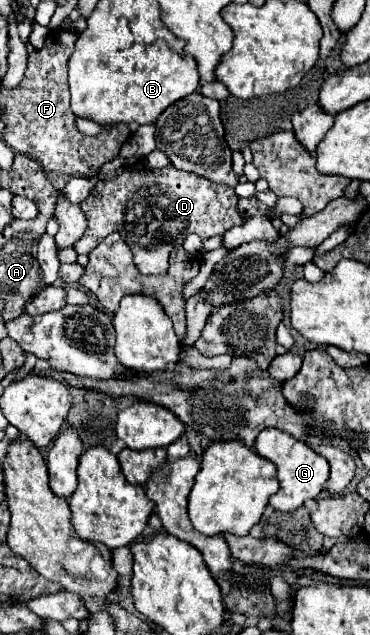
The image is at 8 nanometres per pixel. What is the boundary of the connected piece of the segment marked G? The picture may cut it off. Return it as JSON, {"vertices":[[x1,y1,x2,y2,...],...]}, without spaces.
{"vertices":[[268,428,262,430,258,434,258,454,268,458,270,462,276,464,278,468,278,480,280,480,280,490,270,498,270,504,280,510,280,512,294,512,296,508,300,508,308,498,316,498,326,482,328,482,328,462,316,454,306,442,300,442,296,438,292,438,290,434,276,430,276,428]]}

